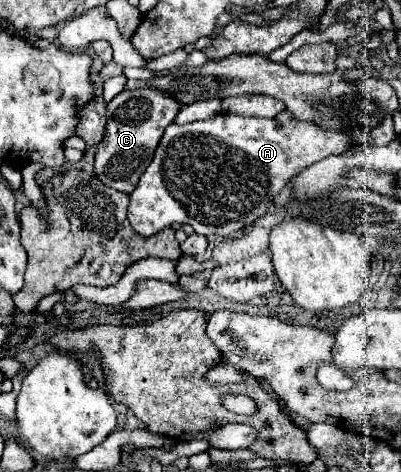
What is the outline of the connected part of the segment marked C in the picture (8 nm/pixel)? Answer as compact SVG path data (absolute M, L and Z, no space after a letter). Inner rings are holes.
M124 89L106 105L106 131L94 157L96 177L118 191L132 193L142 171L150 165L164 129L174 121L180 105L172 97L154 89Z

